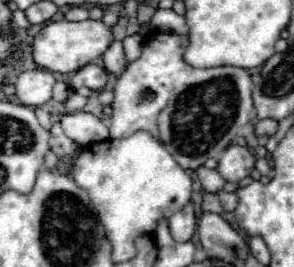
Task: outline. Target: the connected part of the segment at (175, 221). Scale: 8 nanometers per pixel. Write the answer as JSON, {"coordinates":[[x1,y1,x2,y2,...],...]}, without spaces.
{"coordinates":[[189,201,183,205,177,213,169,217,169,229,175,241,191,241,195,229,197,229,197,217,195,217,195,205]]}

